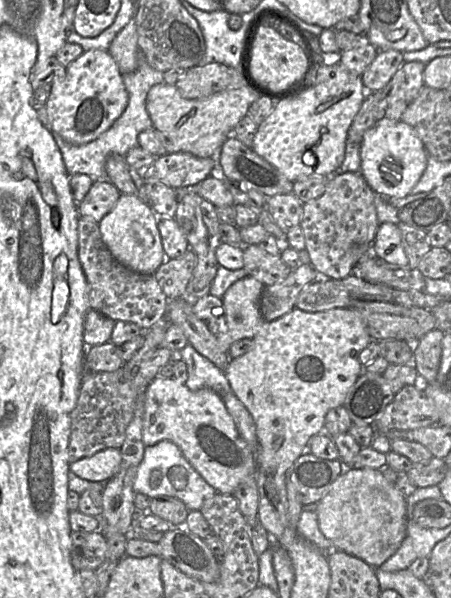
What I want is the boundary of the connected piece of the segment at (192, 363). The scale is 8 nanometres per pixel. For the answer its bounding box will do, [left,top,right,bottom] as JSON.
[173,343,232,397]

